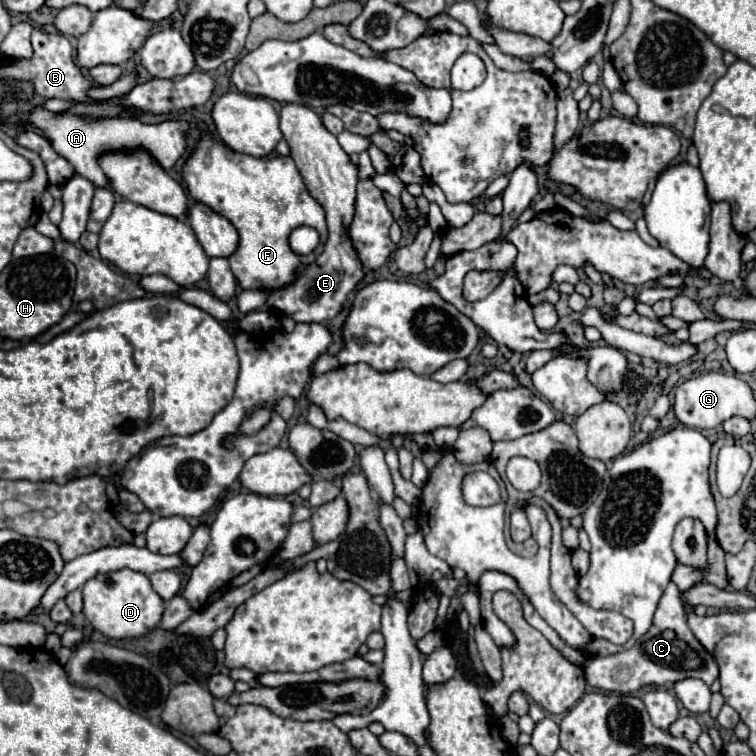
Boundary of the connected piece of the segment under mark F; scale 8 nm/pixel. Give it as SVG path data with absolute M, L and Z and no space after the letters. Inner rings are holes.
M200 122L198 128L200 128L200 142L194 148L192 156L188 156L188 160L184 162L182 178L184 178L186 188L188 188L188 192L190 192L190 196L194 200L210 206L214 212L218 212L224 218L228 218L232 222L232 226L238 230L238 236L240 236L238 248L228 258L234 278L238 280L242 290L254 290L256 288L256 290L272 292L272 290L288 286L288 282L296 280L296 270L300 266L312 264L324 250L324 244L328 240L324 208L308 194L308 188L306 188L304 180L302 180L302 174L298 172L298 168L296 168L296 164L294 164L294 160L290 156L274 154L274 156L268 156L268 158L254 158L254 156L238 154L238 152L230 150L228 146L216 142L204 122ZM298 226L312 226L320 234L318 248L308 256L294 254L290 250L290 246L288 246L288 236Z

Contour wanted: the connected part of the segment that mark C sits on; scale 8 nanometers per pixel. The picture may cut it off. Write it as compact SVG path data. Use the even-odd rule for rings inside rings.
M670 582L660 598L652 628L642 638L638 638L630 650L606 658L588 658L588 662L584 664L588 684L598 690L620 694L636 692L648 684L670 686L682 678L700 678L706 684L712 684L718 678L718 666L714 662L714 656L710 656L690 632L684 614L686 612L680 598L680 590L674 582Z

